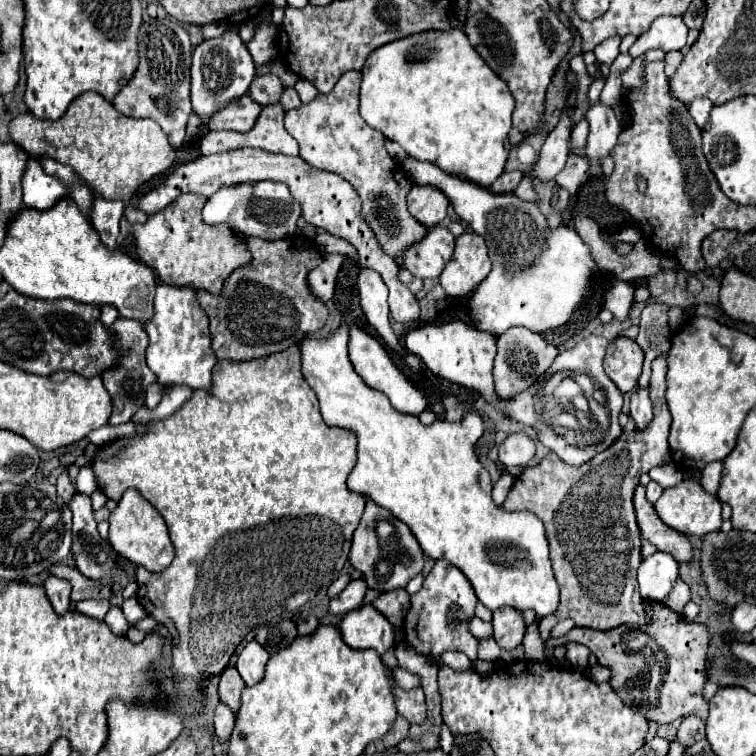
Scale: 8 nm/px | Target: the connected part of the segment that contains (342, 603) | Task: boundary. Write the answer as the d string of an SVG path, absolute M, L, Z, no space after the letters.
M354 579L350 581L350 585L330 601L330 613L334 615L344 615L348 611L354 611L362 605L364 595L368 591L368 585L364 579Z

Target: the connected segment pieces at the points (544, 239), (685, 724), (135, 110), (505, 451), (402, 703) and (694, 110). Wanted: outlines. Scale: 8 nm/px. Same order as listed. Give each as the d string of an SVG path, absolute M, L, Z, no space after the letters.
M406 157L402 167L414 183L444 191L460 219L484 235L488 243L492 271L470 299L476 327L492 335L502 335L514 325L522 325L530 331L548 331L564 325L580 309L598 267L590 257L590 249L574 229L558 227L548 231L546 217L536 203L522 201L514 193L494 195L494 191L468 179L444 173L434 163Z
M686 717L678 727L678 743L682 747L690 747L704 737L704 721L698 717Z
M146 19L138 31L138 67L132 79L118 91L112 105L130 117L150 117L168 135L170 145L178 149L186 139L190 115L190 59L192 47L188 33L174 19Z
M516 431L516 433L508 435L502 441L502 445L498 447L500 463L506 467L530 463L534 453L536 453L536 443L524 431Z
M396 689L396 709L410 723L416 723L416 725L424 723L424 719L426 719L426 701L424 701L422 689L412 689L412 691Z
M702 97L702 99L694 99L694 101L688 105L690 115L694 117L694 121L696 121L698 127L704 127L704 125L706 125L712 107L714 107L712 101L710 101L710 99L704 99L704 97Z

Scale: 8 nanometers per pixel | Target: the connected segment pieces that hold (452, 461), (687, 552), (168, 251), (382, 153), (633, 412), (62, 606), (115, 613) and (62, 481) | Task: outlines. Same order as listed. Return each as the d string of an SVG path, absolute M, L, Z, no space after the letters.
M334 333L328 339L304 339L300 347L304 377L316 391L320 411L324 411L324 421L332 427L352 429L358 435L358 463L348 477L350 491L372 497L372 501L390 509L394 517L404 521L418 539L426 557L448 559L456 565L472 583L478 601L488 609L496 611L504 605L514 607L520 613L532 609L538 621L556 611L558 585L552 573L548 557L550 549L542 521L530 511L508 513L492 501L492 481L488 469L474 453L474 443L484 433L484 419L470 411L458 423L436 421L432 425L422 425L418 417L396 411L386 395L362 383L348 361L348 349L334 347Z
M638 485L634 491L634 511L642 539L656 545L658 551L670 553L676 561L690 561L692 557L690 541L682 533L670 529L660 521L654 507L646 501L642 485Z
M184 193L172 205L150 215L146 223L134 223L132 233L136 239L138 257L156 273L156 277L172 287L190 287L194 291L206 289L220 293L224 279L244 263L250 261L246 243L228 227L208 227L202 223L200 209L204 197Z
M360 71L344 73L330 93L318 95L310 103L302 103L300 107L290 109L284 117L284 125L286 131L298 141L304 161L308 161L316 169L338 173L348 183L352 183L362 201L362 217L374 231L382 251L388 253L392 259L398 259L398 255L404 253L406 247L422 241L428 229L418 223L408 211L406 195L412 187L412 181L402 171L400 163L394 161L384 149L386 137L380 131L368 127L364 119L360 119L360 83Z
M638 387L630 393L630 417L636 423L636 429L646 427L652 421L652 401L648 387Z
M48 577L44 581L44 589L46 589L46 595L54 607L54 611L58 615L64 615L70 607L70 583L64 581L64 579L58 579L58 577Z
M110 607L110 611L104 617L104 623L108 623L108 627L116 633L116 635L126 635L128 631L128 623L120 611L120 607Z
M64 469L62 473L60 473L60 477L58 477L58 483L56 483L56 489L58 489L58 495L66 501L66 503L70 503L70 499L74 497L74 485L70 483L70 475L68 475L68 469Z

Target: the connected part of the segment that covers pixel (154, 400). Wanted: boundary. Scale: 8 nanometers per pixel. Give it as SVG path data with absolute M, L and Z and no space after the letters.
M152 383L152 385L146 389L146 407L148 407L148 409L154 409L154 407L160 403L162 391L164 391L164 387L160 387L160 383Z

